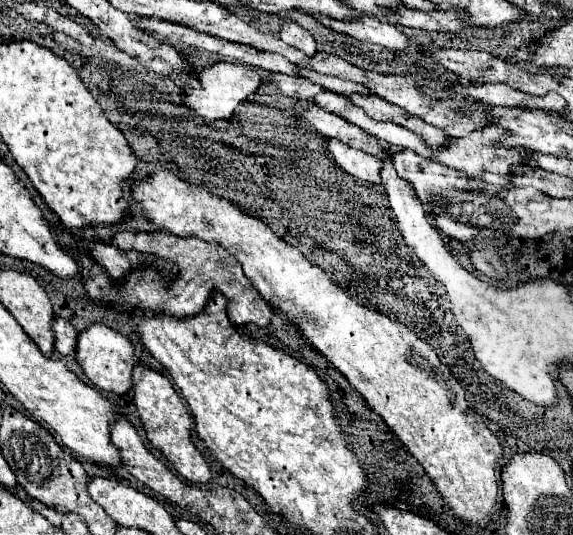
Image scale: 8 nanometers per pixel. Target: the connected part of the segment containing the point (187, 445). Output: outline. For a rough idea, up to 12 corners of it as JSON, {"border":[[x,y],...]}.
{"border":[[133,369],[133,403],[153,447],[191,483],[211,463],[173,383]]}

